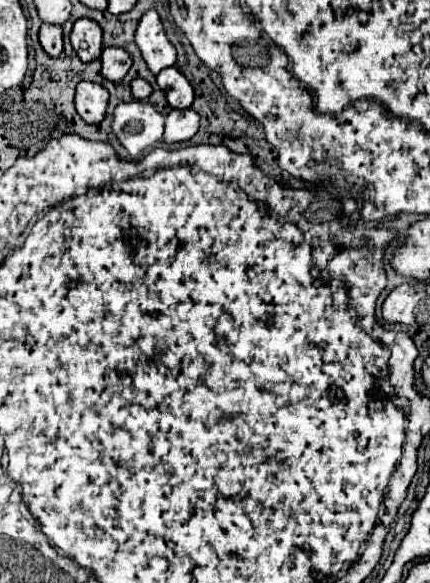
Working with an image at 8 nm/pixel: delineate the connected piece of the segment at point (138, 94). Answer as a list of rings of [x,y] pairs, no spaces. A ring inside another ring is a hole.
[[[137,78],[137,80],[131,82],[131,94],[133,94],[133,98],[137,98],[137,100],[145,100],[151,92],[153,92],[153,88],[151,88],[151,84],[149,84],[147,80]]]

